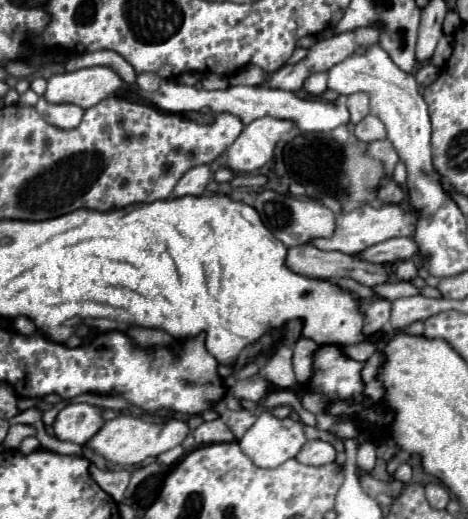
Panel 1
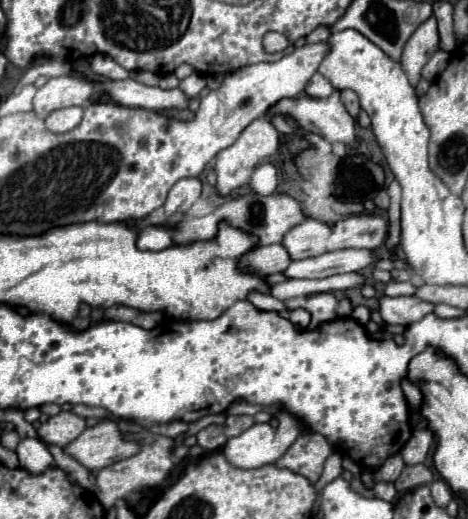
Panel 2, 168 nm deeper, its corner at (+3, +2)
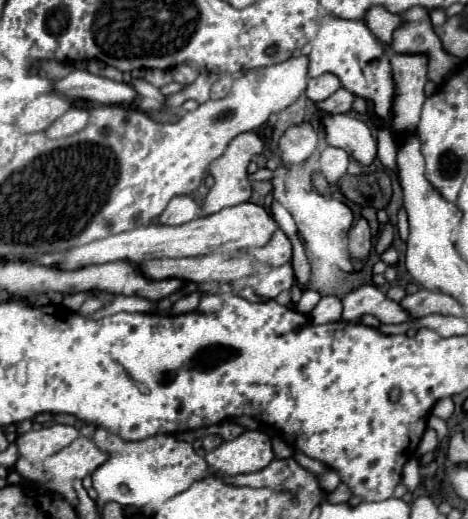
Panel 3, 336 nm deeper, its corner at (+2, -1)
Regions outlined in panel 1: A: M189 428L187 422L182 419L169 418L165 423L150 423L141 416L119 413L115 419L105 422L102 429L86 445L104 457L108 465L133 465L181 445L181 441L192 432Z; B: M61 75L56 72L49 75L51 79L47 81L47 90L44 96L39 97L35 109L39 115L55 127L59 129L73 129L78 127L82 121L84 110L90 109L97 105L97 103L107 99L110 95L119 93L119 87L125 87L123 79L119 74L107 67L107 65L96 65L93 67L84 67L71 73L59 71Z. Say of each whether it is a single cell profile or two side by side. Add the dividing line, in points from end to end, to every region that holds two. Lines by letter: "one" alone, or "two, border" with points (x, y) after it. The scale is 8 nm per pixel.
A: one
B: two, border (43, 96), (54, 103), (72, 102), (83, 110)

